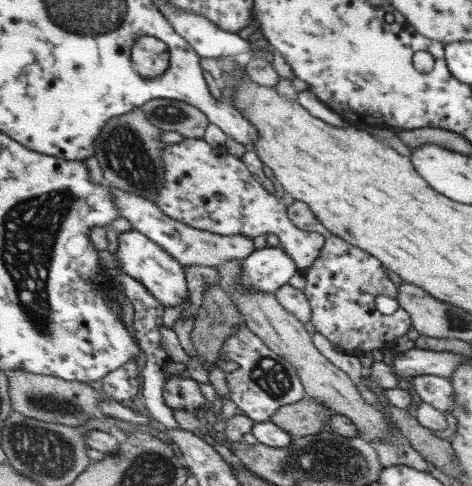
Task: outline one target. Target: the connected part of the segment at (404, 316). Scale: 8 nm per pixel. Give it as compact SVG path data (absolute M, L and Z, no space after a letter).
M294 201L290 205L289 215L302 230L320 233L325 238L320 256L306 270L306 286L303 289L312 305L311 322L316 332L347 352L393 349L398 338L404 336L413 324L408 311L402 307L390 315L376 309L378 296L398 297L399 288L388 277L387 268L375 256L342 240L340 235L325 227L305 202Z

